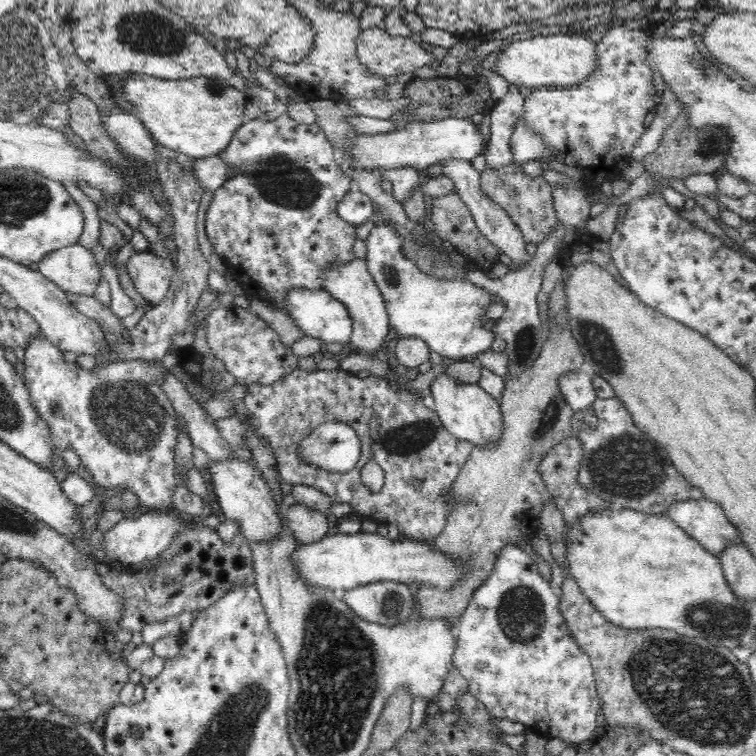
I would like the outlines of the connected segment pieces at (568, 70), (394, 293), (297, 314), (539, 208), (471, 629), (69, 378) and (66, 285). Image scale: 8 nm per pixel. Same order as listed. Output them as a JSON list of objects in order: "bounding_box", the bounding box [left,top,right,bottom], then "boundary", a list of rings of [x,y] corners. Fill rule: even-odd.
[{"bounding_box":[493,30,598,92],"boundary":[[[558,30],[556,34],[544,34],[544,36],[532,36],[530,38],[522,38],[518,42],[512,42],[510,46],[506,46],[506,50],[502,50],[498,54],[498,60],[493,70],[503,76],[508,84],[515,84],[522,91],[527,92],[535,89],[549,88],[552,86],[574,86],[578,82],[582,82],[588,78],[594,68],[598,66],[598,51],[596,51],[596,43],[590,41],[584,35],[578,35],[577,30],[567,31]]]},{"bounding_box":[364,225,497,360],"boundary":[[[376,225],[364,240],[366,268],[382,291],[390,328],[403,338],[420,338],[447,360],[467,360],[491,350],[497,336],[493,325],[484,322],[491,292],[468,279],[438,279],[420,269],[402,253],[402,237],[394,225]]]},{"bounding_box":[284,288,352,346],"boundary":[[[292,288],[284,298],[284,313],[288,313],[296,325],[304,331],[304,335],[311,338],[320,338],[324,346],[332,343],[346,344],[352,337],[352,317],[338,299],[334,299],[324,288],[308,290],[307,288]]]},{"bounding_box":[481,163,557,248],"boundary":[[[516,163],[498,169],[481,172],[481,189],[496,204],[499,204],[512,217],[512,221],[522,231],[523,238],[530,248],[540,244],[557,224],[554,210],[554,186],[542,175],[530,177],[524,173],[522,165]]]},{"bounding_box":[452,544,601,744],"boundary":[[[506,544],[506,546],[502,546],[502,550],[500,550],[500,554],[494,562],[493,571],[486,579],[485,584],[474,591],[469,605],[458,620],[456,630],[458,642],[456,642],[456,650],[454,650],[454,656],[452,656],[453,666],[468,681],[469,693],[476,697],[495,717],[524,723],[528,728],[547,738],[561,738],[573,744],[584,742],[595,733],[597,729],[596,716],[598,716],[601,700],[597,693],[592,663],[588,655],[580,649],[580,645],[574,641],[574,635],[570,634],[566,620],[562,617],[562,611],[560,611],[560,601],[556,591],[542,577],[542,574],[538,571],[538,565],[532,557],[520,549],[518,545]]]},{"bounding_box":[25,333,179,511],"boundary":[[[42,333],[38,335],[38,338],[34,338],[32,342],[28,343],[28,348],[26,348],[26,359],[25,359],[25,380],[26,380],[26,389],[30,393],[30,397],[33,399],[34,405],[38,410],[38,413],[48,422],[50,429],[52,429],[52,443],[56,447],[64,450],[70,447],[70,449],[76,450],[76,454],[80,457],[81,468],[89,480],[91,486],[96,490],[106,490],[122,487],[122,492],[126,489],[133,492],[138,497],[138,506],[142,505],[152,511],[168,511],[172,509],[172,497],[177,488],[175,476],[175,452],[174,447],[176,446],[176,439],[178,438],[178,423],[179,416],[174,409],[166,391],[162,388],[162,380],[164,376],[168,374],[168,371],[162,366],[160,361],[157,362],[148,362],[142,361],[140,359],[132,360],[113,360],[107,359],[104,362],[98,361],[95,368],[92,372],[86,371],[81,368],[78,370],[70,370],[70,364],[64,360],[63,353],[50,343]]]},{"bounding_box":[38,243,101,297],"boundary":[[[80,243],[56,250],[38,264],[39,271],[65,293],[93,297],[100,284],[101,272],[96,258]]]}]

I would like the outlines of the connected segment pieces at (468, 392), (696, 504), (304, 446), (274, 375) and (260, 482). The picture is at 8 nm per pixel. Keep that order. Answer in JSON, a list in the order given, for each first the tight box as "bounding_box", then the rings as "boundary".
[{"bounding_box":[431,372,503,446],"boundary":[[[445,372],[434,380],[431,390],[436,403],[435,413],[450,434],[474,446],[488,446],[502,438],[503,417],[500,404],[479,385],[458,383]]]},{"bounding_box":[666,497,742,557],"boundary":[[[702,497],[700,500],[673,502],[666,515],[716,557],[730,543],[742,541],[723,508],[713,500]]]},{"bounding_box":[299,422,361,472],"boundary":[[[340,422],[322,423],[299,442],[299,455],[329,472],[352,470],[360,454],[361,442],[356,431]]]},{"bounding_box":[204,307,299,386],"boundary":[[[242,307],[216,308],[206,318],[204,330],[216,358],[224,362],[228,373],[239,384],[268,384],[269,386],[299,368],[298,358],[290,347],[284,346],[278,333],[257,314]]]},{"bounding_box":[207,457,283,542],"boundary":[[[234,457],[216,462],[210,461],[207,472],[211,475],[213,492],[218,498],[226,519],[238,522],[239,534],[246,537],[248,542],[265,541],[279,535],[283,529],[281,514],[274,495],[272,495],[272,490],[258,469],[252,467],[248,462]]]}]

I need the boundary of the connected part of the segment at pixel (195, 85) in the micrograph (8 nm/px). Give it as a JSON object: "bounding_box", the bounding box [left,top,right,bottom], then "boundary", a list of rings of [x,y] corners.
{"bounding_box":[113,73,246,158],"boundary":[[[133,73],[114,90],[113,99],[142,121],[154,141],[194,158],[220,155],[230,145],[237,128],[246,121],[244,93],[217,77],[166,80]]]}

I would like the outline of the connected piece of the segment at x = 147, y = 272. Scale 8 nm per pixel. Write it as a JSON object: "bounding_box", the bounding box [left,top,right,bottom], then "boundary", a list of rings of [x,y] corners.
{"bounding_box":[125,252,175,306],"boundary":[[[135,252],[125,267],[136,289],[152,306],[160,304],[168,294],[175,266],[153,253]]]}

